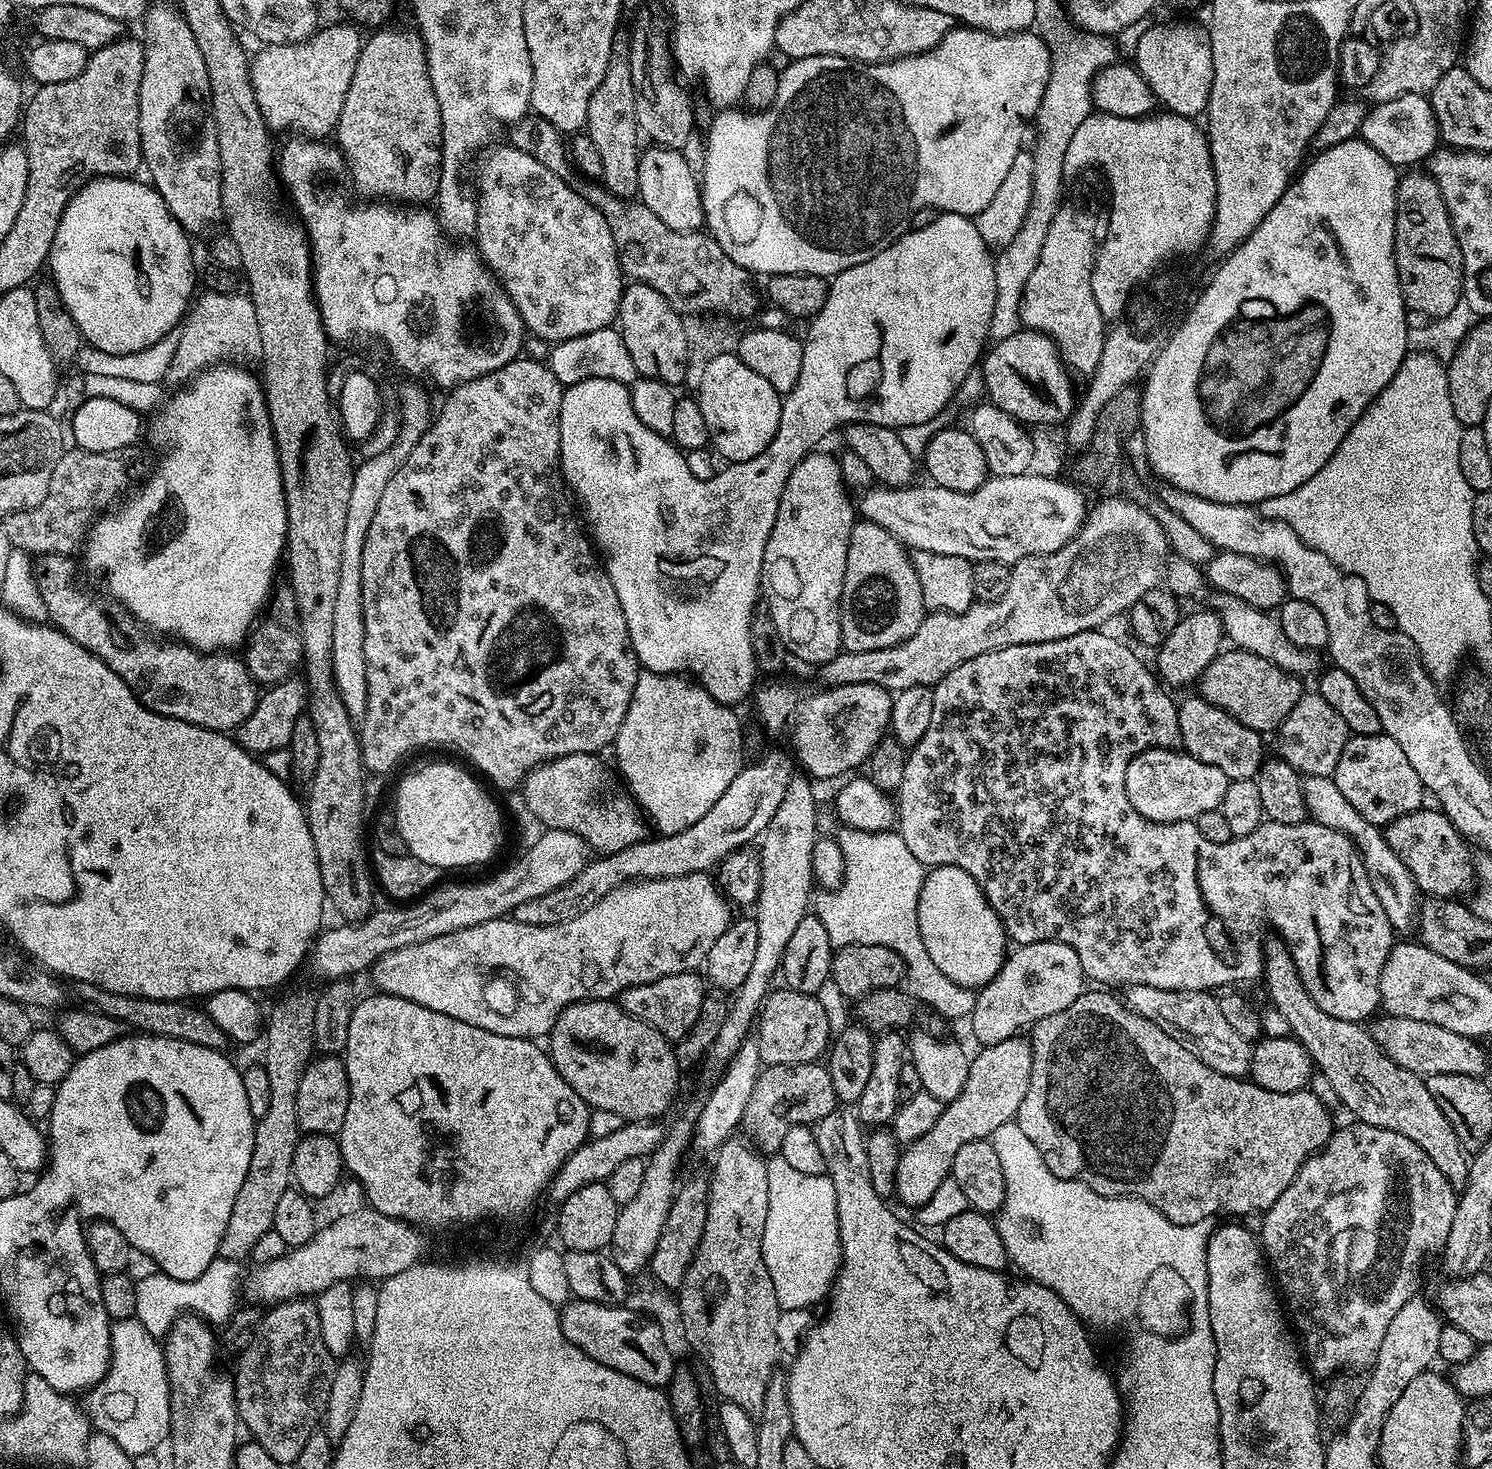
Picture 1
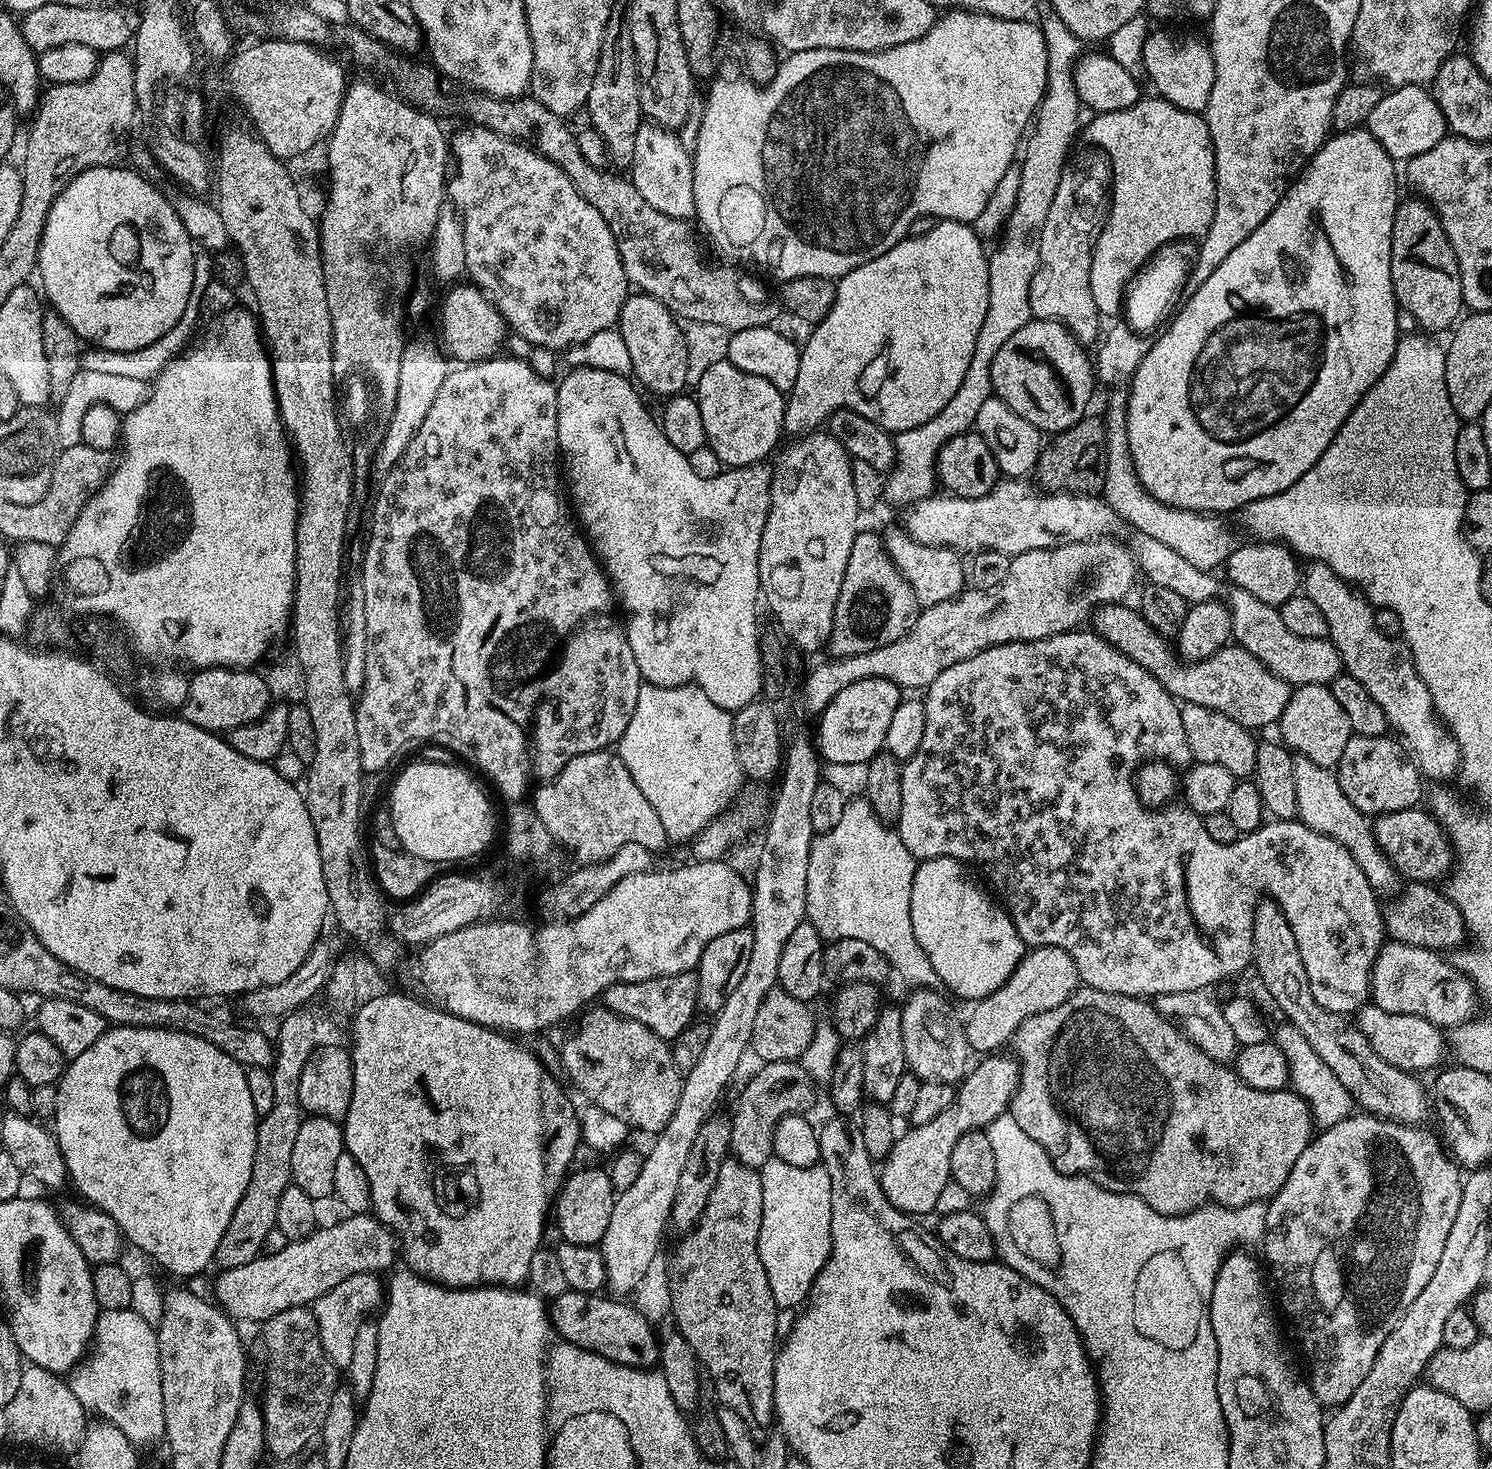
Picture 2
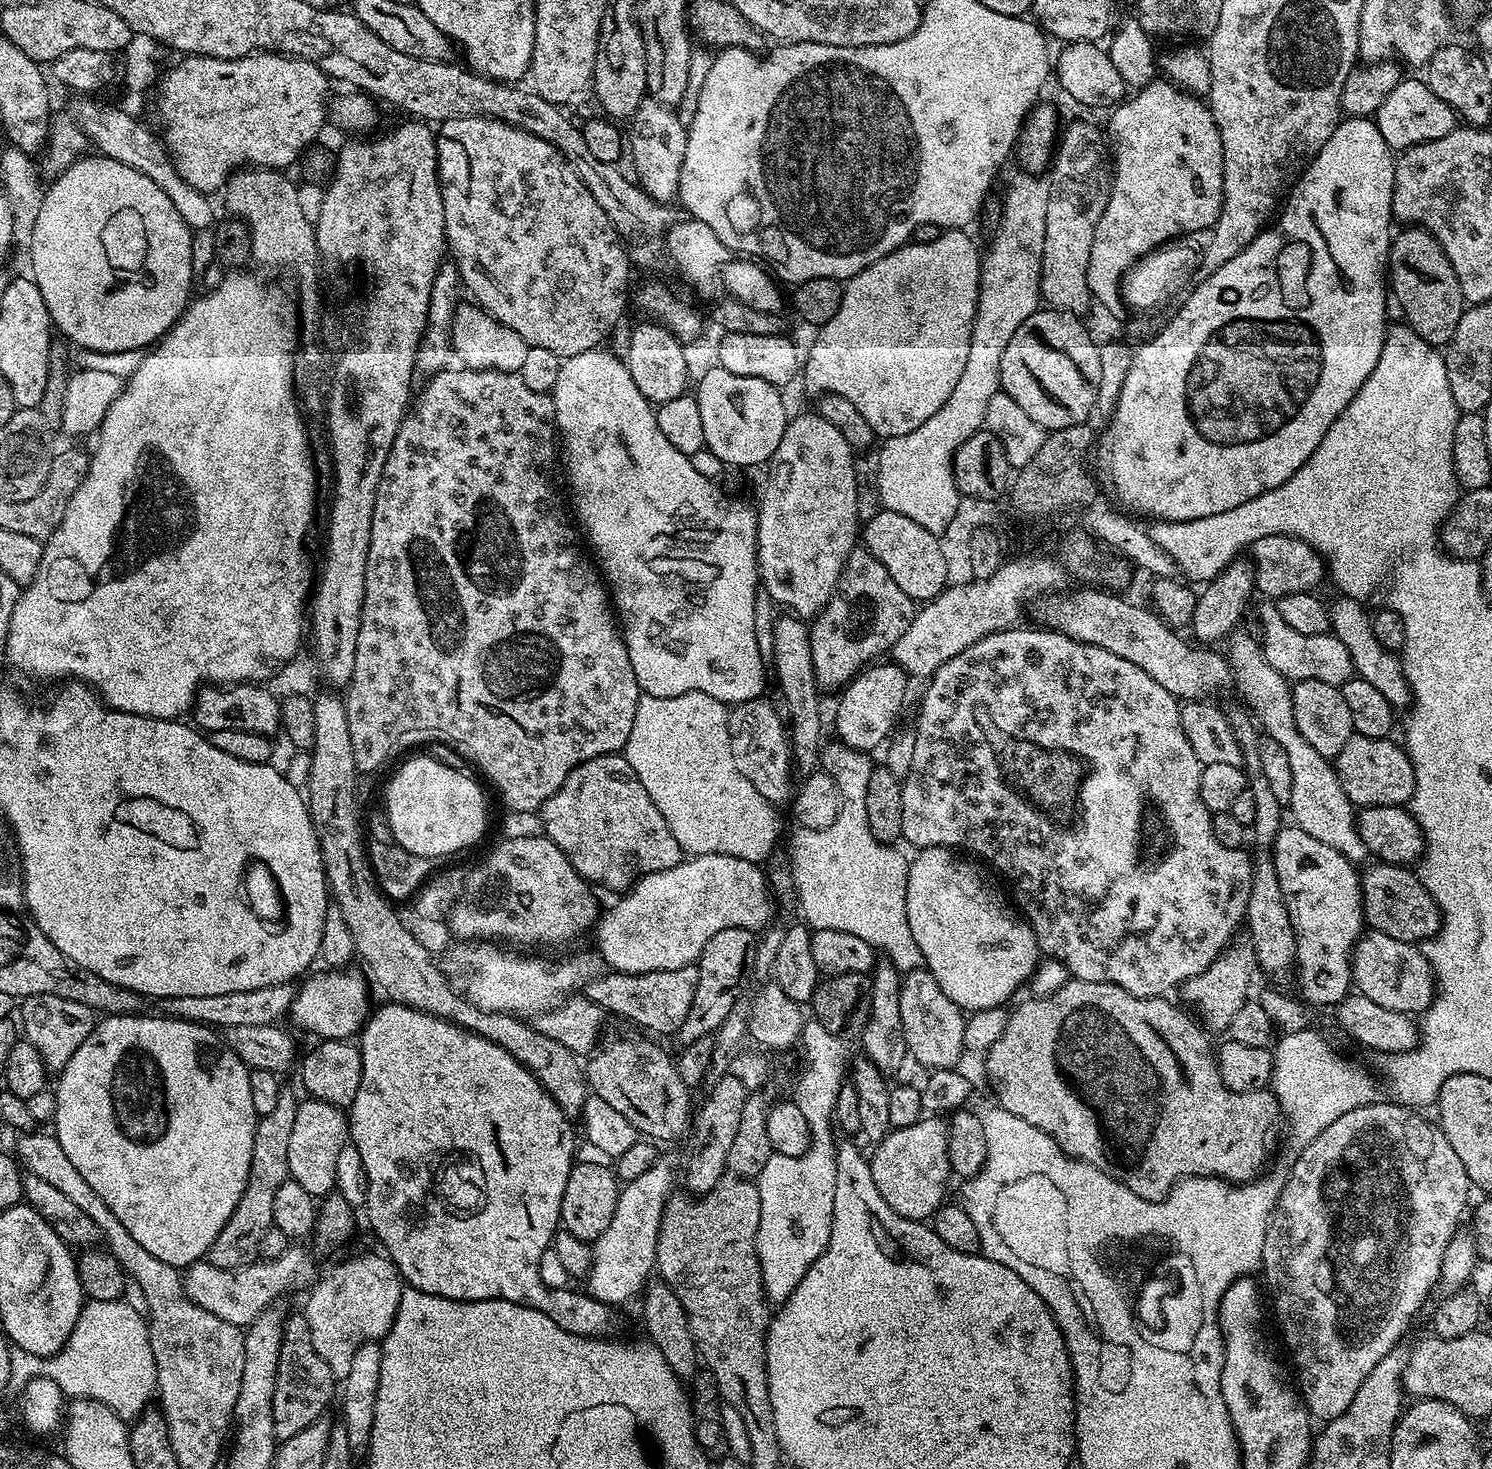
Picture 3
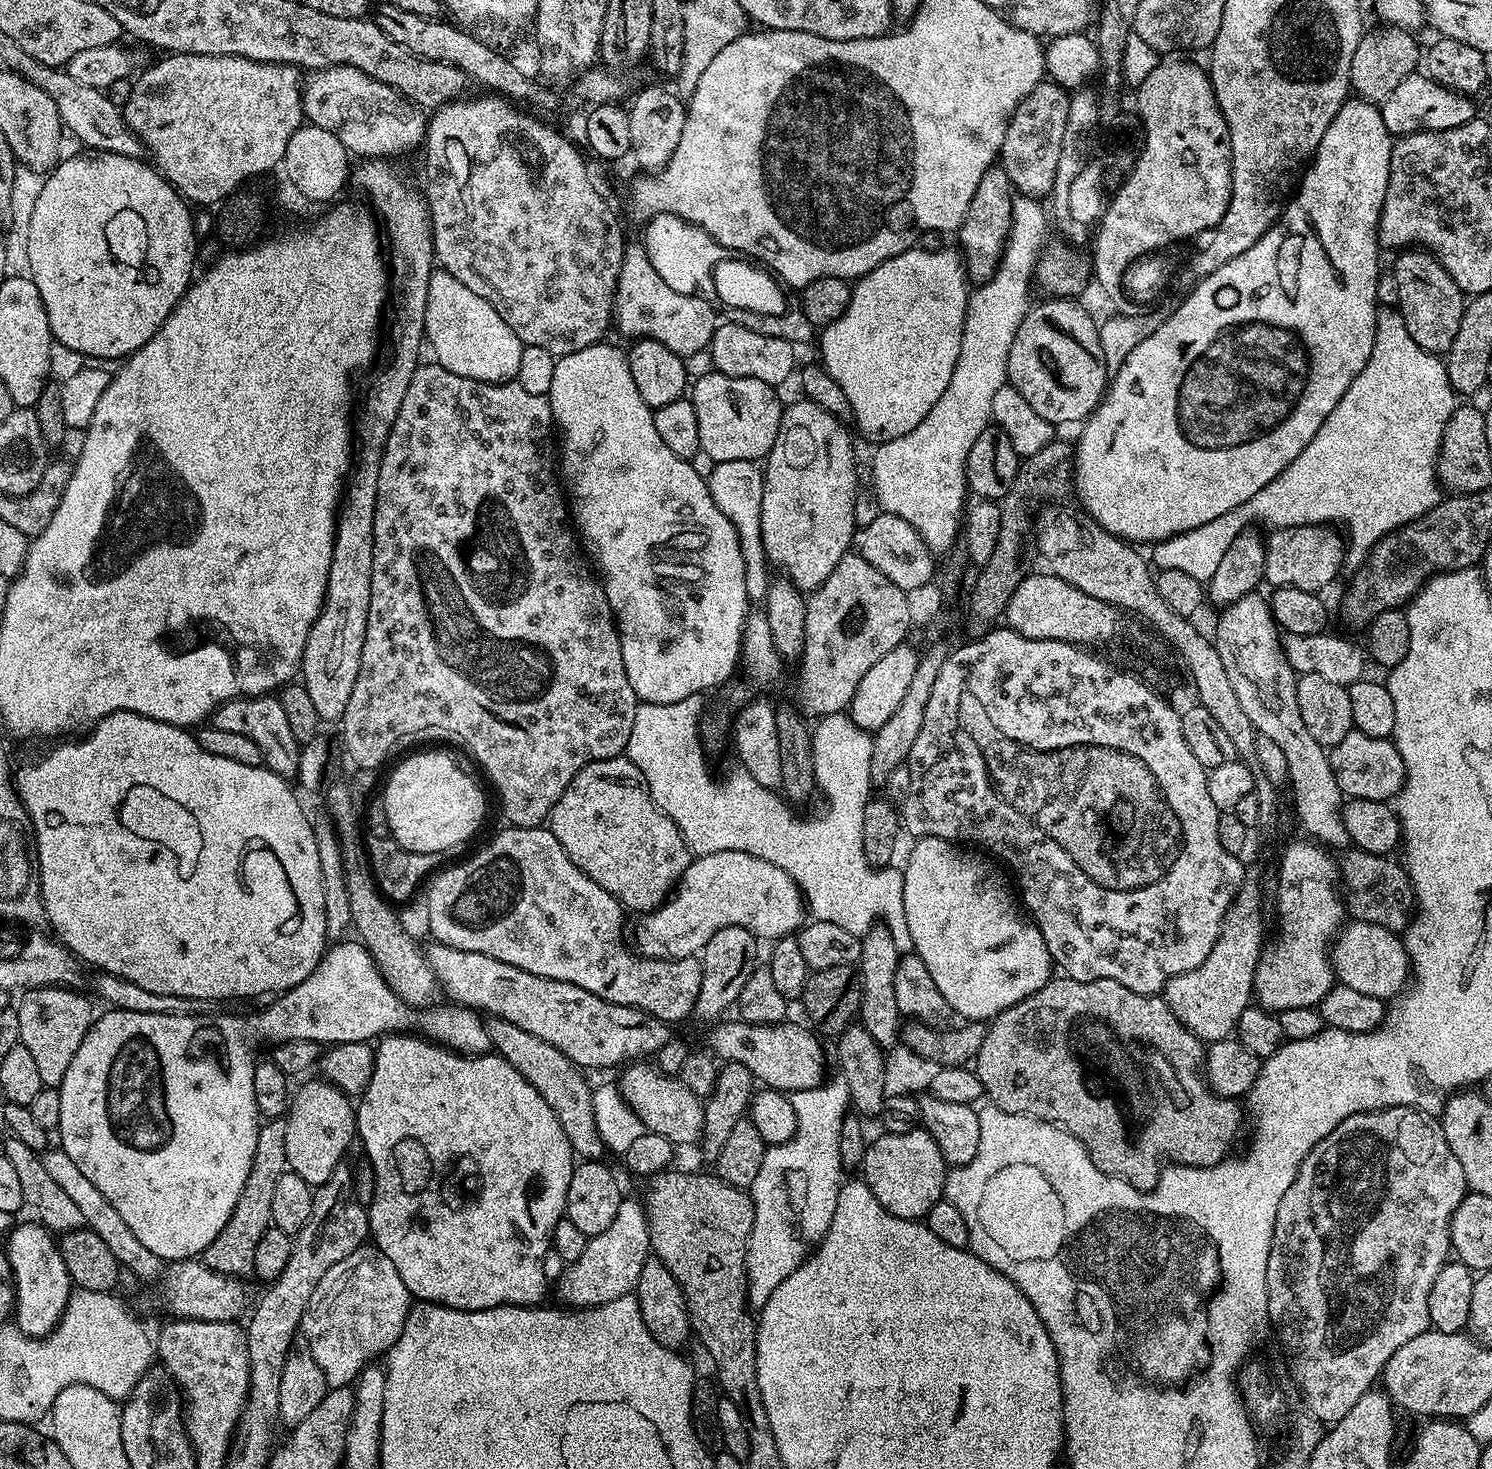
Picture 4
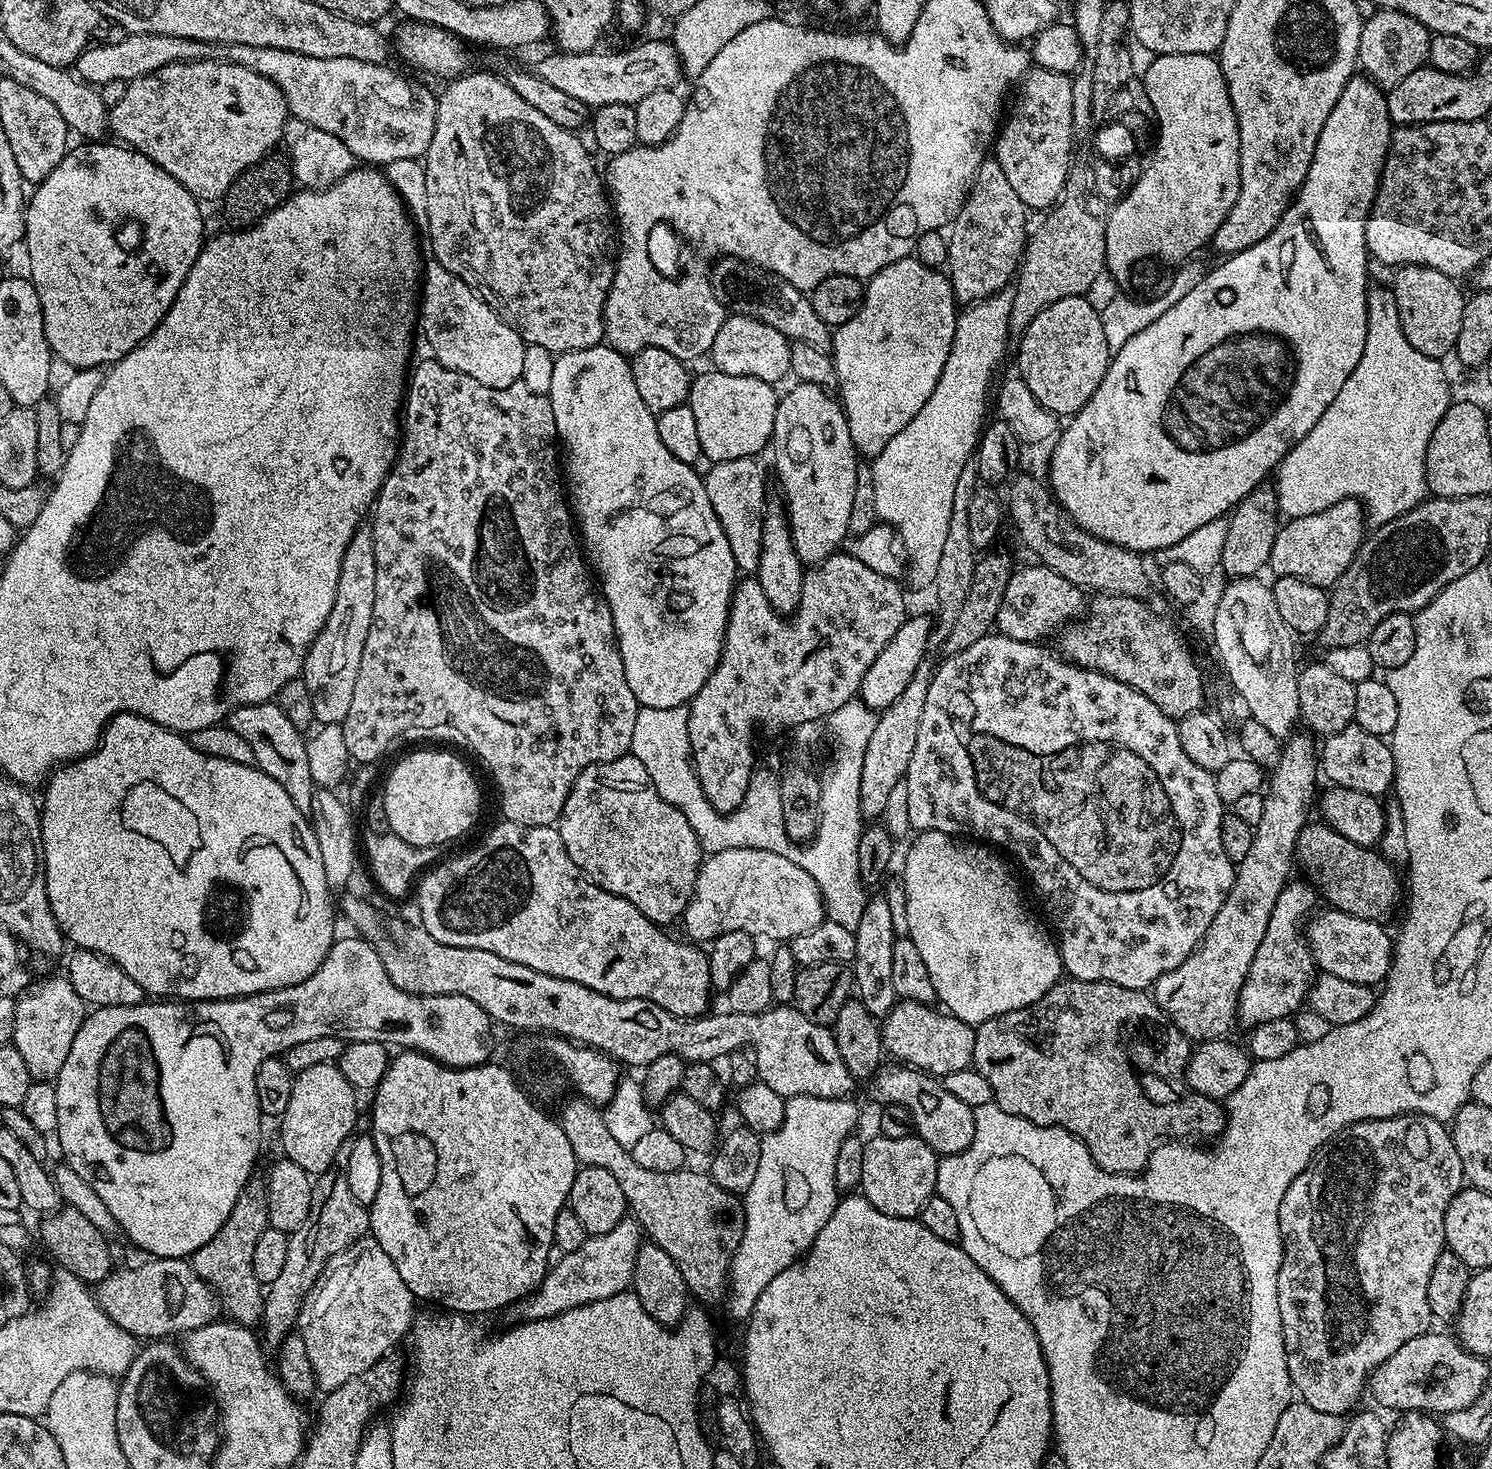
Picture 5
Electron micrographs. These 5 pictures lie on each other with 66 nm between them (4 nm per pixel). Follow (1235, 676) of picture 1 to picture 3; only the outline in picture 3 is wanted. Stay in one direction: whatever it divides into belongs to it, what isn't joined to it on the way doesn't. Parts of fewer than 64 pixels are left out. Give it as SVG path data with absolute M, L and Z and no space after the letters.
M1096 586L1081 588L1084 588L1081 592L1065 591L1041 599L1035 605L1040 615L1039 623L1045 629L1061 632L1064 636L1098 646L1102 650L1110 650L1110 654L1118 654L1118 658L1134 662L1134 666L1146 670L1146 674L1150 674L1150 678L1154 678L1162 690L1181 702L1207 701L1215 692L1233 687L1232 666L1223 651L1211 652L1208 646L1191 648L1176 633L1179 631L1157 616L1151 607L1131 604L1115 591L1101 590Z

